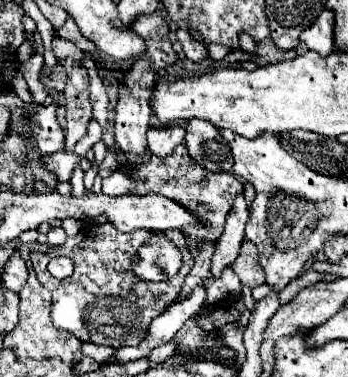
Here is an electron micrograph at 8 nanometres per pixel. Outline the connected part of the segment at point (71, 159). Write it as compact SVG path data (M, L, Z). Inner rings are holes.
M57 151L53 155L47 155L43 159L43 165L57 173L59 181L69 181L73 175L73 167L81 161L81 157L75 151Z

